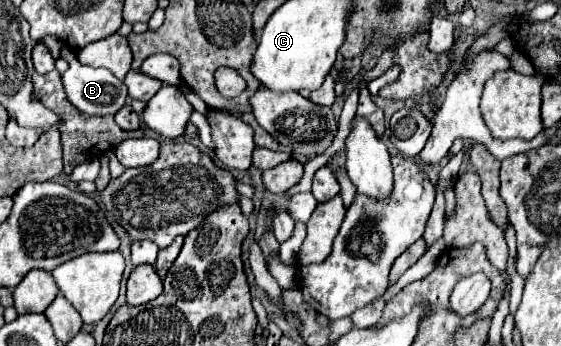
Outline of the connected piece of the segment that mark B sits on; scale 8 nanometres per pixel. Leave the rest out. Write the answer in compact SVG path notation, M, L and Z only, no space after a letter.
M77 59L63 73L69 103L87 115L115 115L127 103L127 87L107 69L81 65Z

